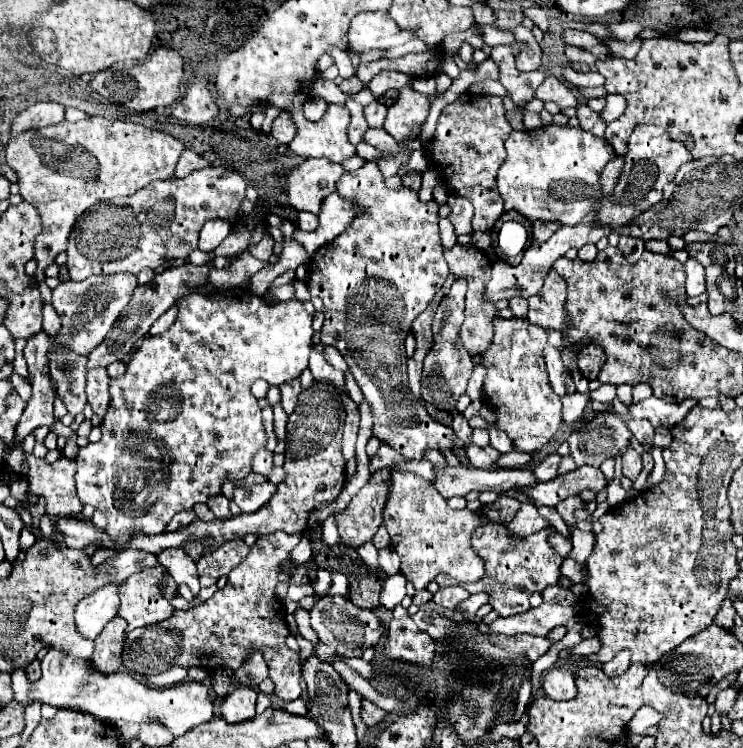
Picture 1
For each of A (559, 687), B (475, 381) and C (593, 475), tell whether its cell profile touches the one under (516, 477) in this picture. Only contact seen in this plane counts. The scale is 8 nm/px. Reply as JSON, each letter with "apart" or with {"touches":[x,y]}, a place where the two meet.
{"A":"apart","B":"apart","C":{"touches":[526,487]}}

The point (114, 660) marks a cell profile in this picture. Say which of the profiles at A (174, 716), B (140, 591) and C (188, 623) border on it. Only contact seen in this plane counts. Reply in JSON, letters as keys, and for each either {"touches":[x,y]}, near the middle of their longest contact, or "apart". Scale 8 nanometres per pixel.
{"A":{"touches":[102,672]},"B":{"touches":[125,622]},"C":{"touches":[121,651]}}

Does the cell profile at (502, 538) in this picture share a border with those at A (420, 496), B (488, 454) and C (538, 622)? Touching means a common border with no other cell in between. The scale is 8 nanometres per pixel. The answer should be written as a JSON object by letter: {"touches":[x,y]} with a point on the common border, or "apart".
{"A":{"touches":[477,553]},"B":"apart","C":{"touches":[514,614]}}

